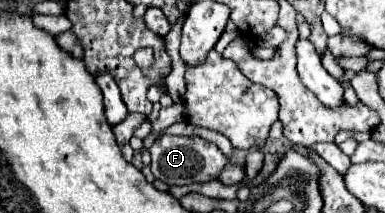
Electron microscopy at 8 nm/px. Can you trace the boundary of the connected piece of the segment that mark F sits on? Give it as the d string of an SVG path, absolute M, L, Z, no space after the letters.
M162 135L156 139L156 143L150 149L152 153L152 173L158 181L166 185L190 185L190 183L204 183L218 177L218 173L224 169L228 159L224 153L214 145L200 137L174 137L174 135Z

